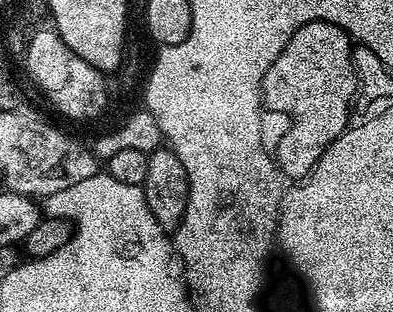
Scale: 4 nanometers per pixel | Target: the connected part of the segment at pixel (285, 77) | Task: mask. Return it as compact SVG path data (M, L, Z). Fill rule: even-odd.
M307 23L291 35L265 79L265 97L273 109L295 112L297 125L281 146L281 162L289 173L305 173L313 160L321 161L323 151L351 121L351 110L359 92L353 66L355 45L348 33L335 23Z

